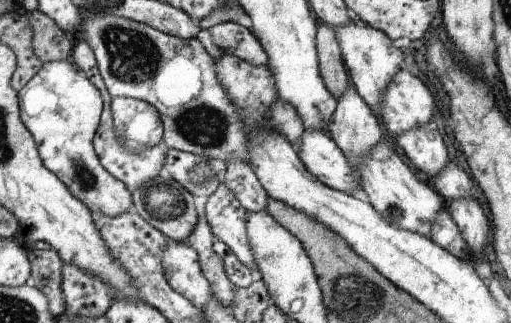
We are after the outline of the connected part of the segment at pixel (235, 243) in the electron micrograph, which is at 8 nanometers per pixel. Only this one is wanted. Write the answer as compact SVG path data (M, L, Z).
M222 182L207 200L204 215L213 235L224 241L235 255L259 275L246 232L246 209Z

